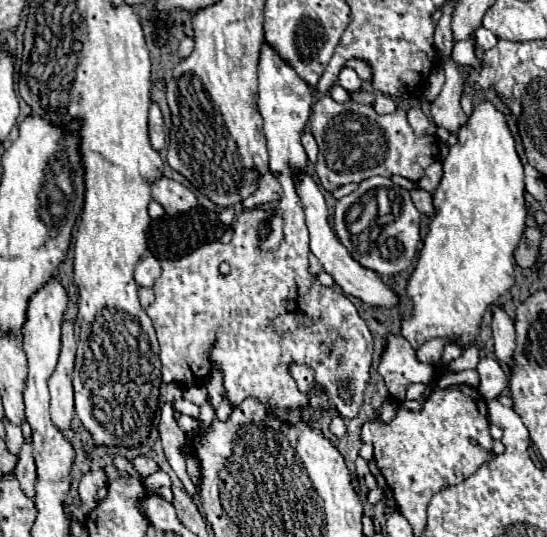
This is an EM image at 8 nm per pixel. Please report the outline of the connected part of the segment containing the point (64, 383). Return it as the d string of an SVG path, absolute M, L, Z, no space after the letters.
M72 322L62 324L62 350L58 358L58 366L48 380L50 388L50 412L52 422L60 432L70 430L72 416L74 416L74 390L72 390L72 368L76 356L76 340Z

